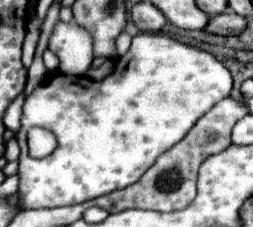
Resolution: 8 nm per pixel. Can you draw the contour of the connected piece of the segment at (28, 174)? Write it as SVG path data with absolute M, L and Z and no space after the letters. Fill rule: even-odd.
M140 32L133 37L131 49L115 59L115 71L103 81L93 81L87 75L73 77L57 73L47 85L37 87L23 105L21 129L17 135L21 147L19 197L23 209L77 205L137 183L161 153L179 143L199 117L221 101L221 97L231 93L231 87L233 79L229 69L211 53L179 43L161 32ZM31 127L49 129L57 137L57 149L51 155L33 159L27 153L27 131Z

